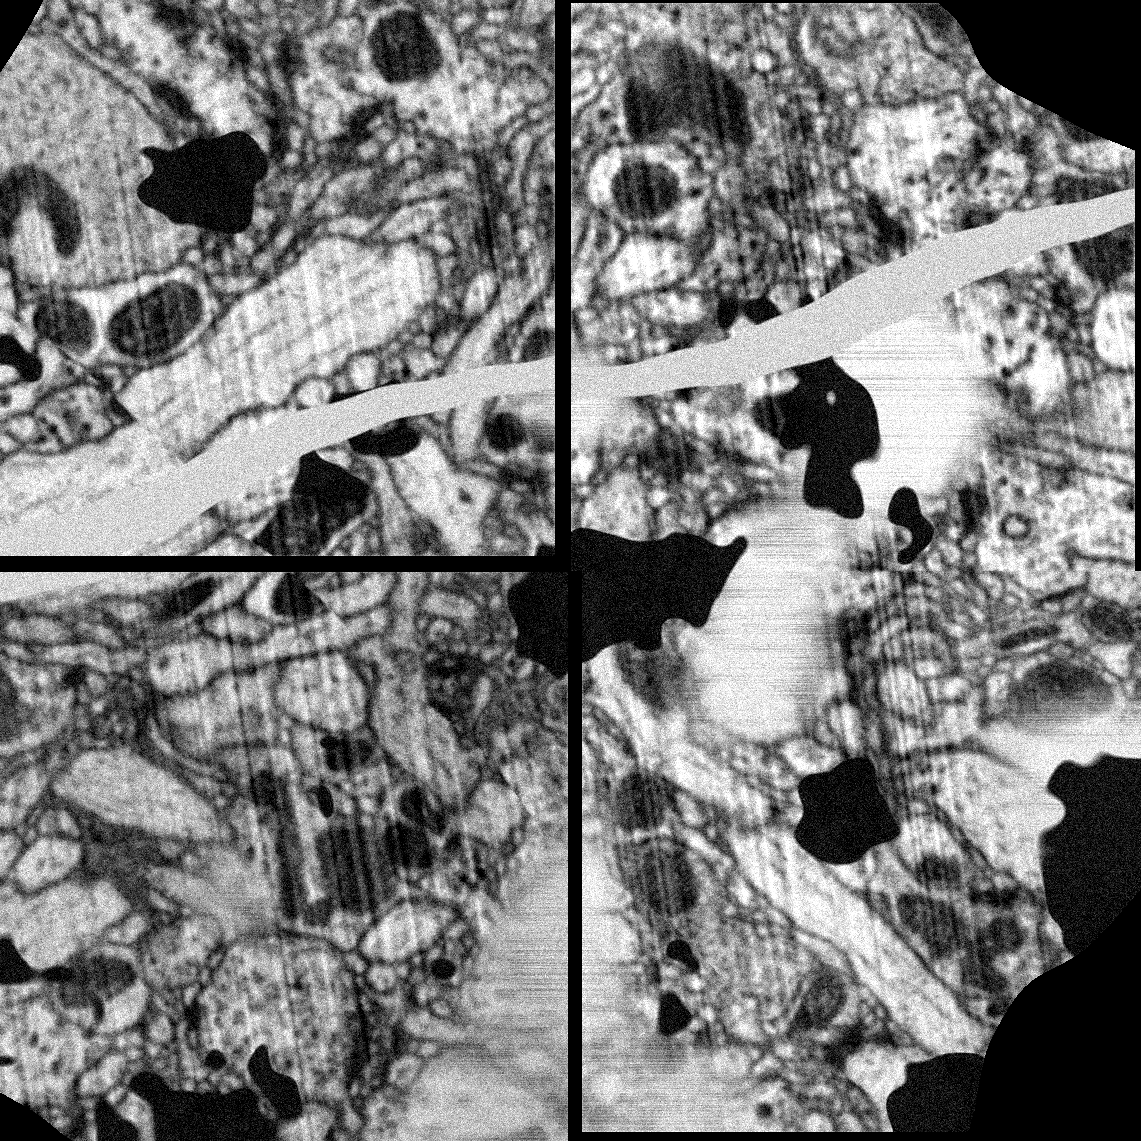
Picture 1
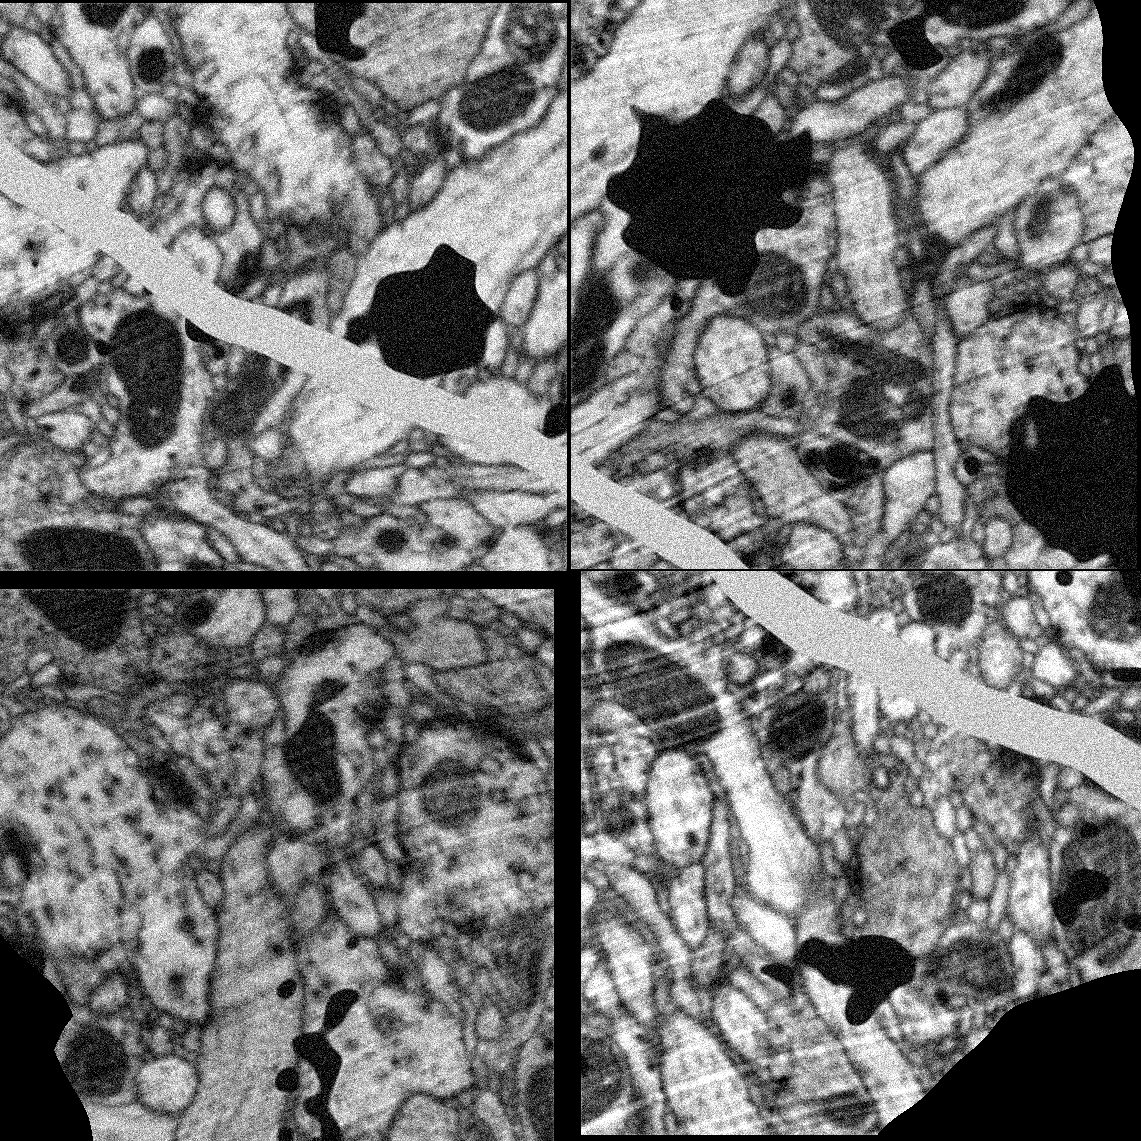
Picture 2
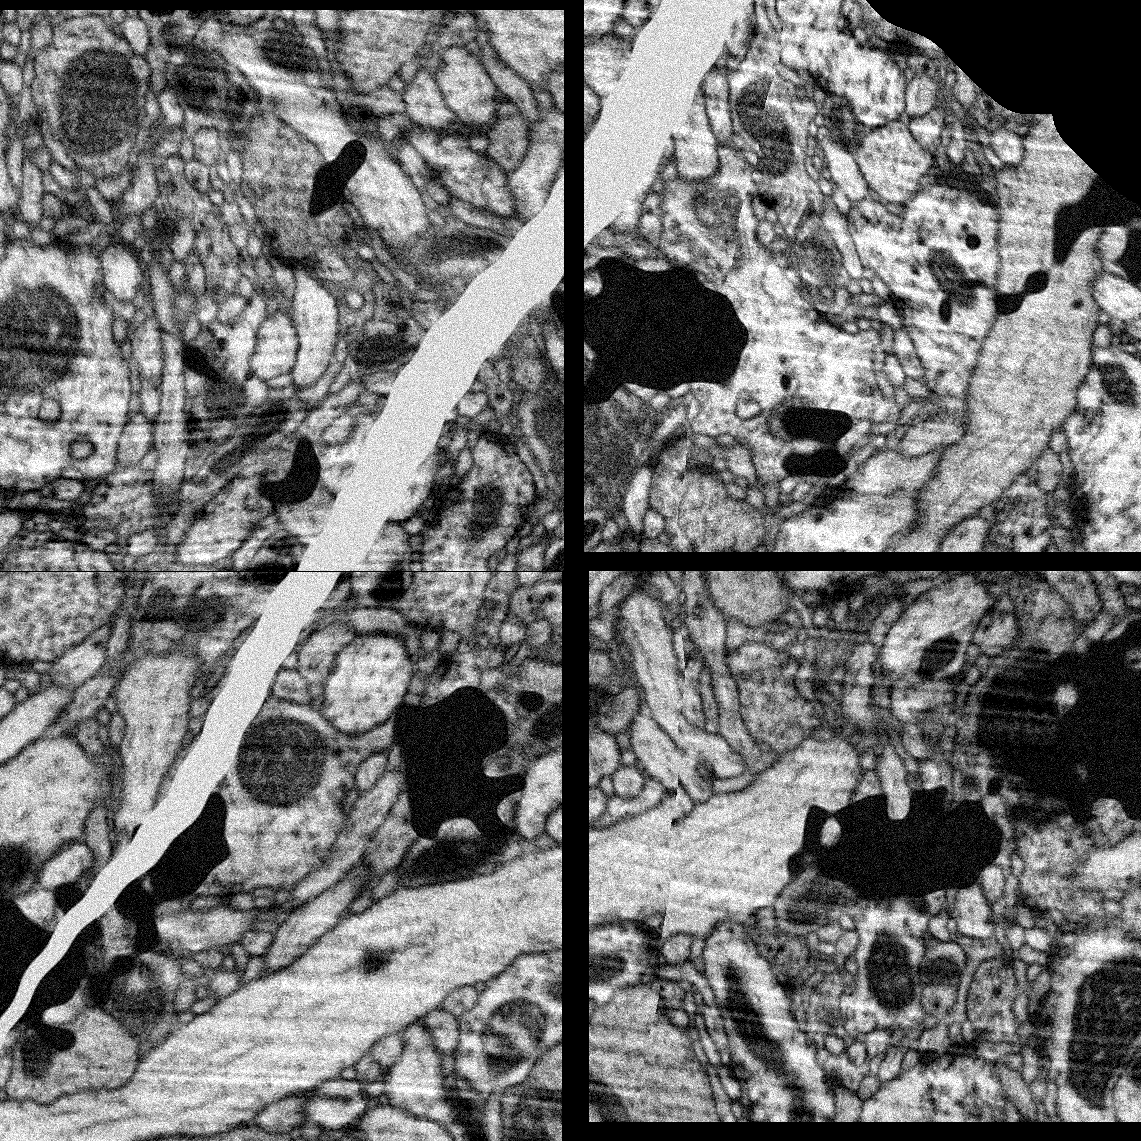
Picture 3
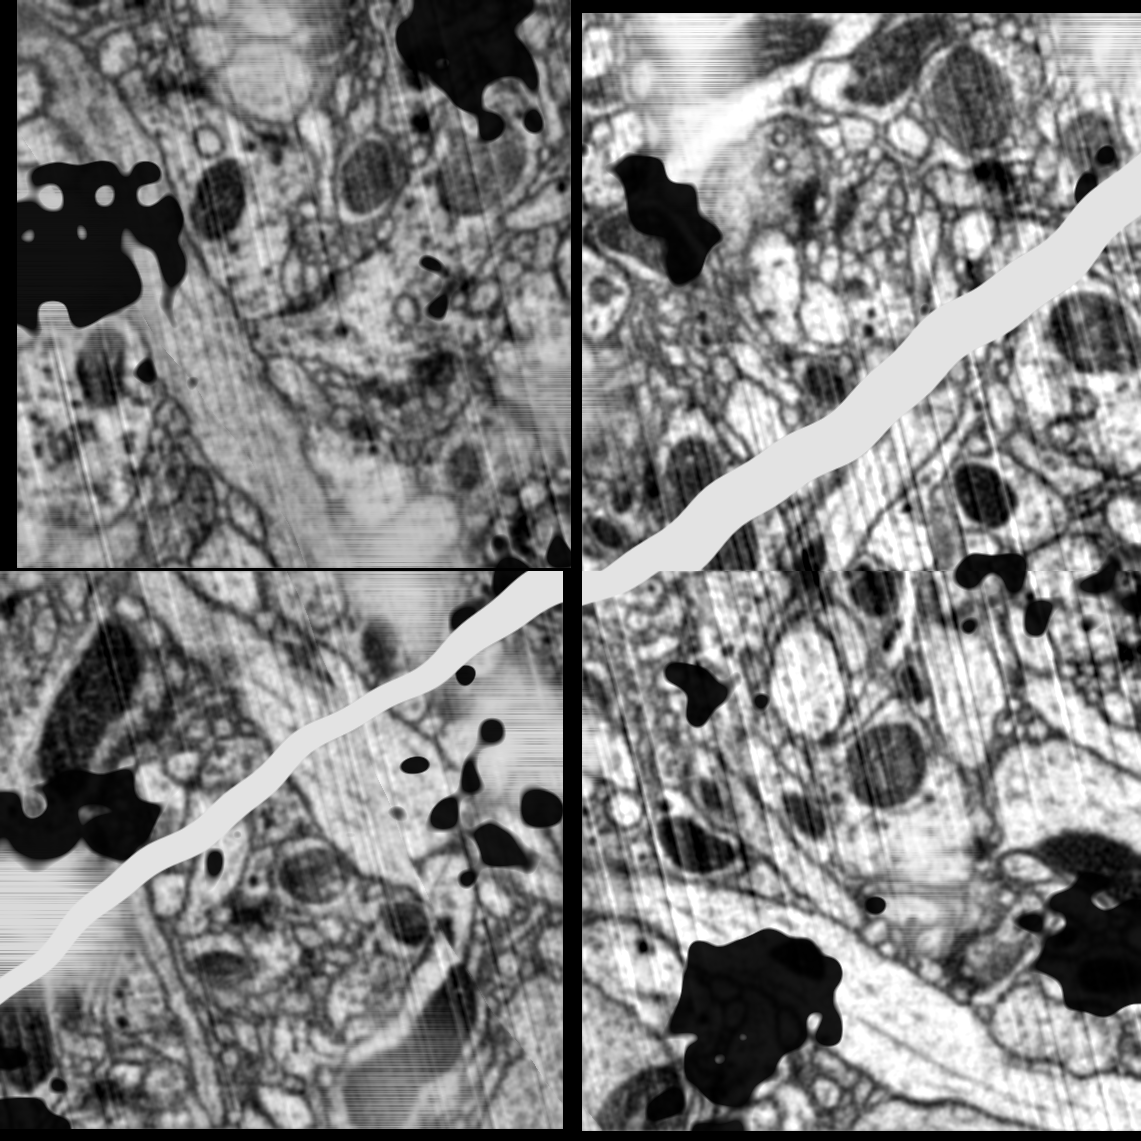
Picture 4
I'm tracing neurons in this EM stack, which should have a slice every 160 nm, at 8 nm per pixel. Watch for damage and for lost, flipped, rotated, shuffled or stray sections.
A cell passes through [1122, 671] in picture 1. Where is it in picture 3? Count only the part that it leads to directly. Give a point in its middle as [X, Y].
[841, 166]

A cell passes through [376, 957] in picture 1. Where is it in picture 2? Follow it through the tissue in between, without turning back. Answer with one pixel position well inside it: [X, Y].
[906, 485]

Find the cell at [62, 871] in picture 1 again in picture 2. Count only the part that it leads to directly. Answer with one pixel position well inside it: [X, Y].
[940, 130]

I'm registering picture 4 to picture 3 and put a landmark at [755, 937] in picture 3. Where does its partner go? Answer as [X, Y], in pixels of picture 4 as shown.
[433, 938]

